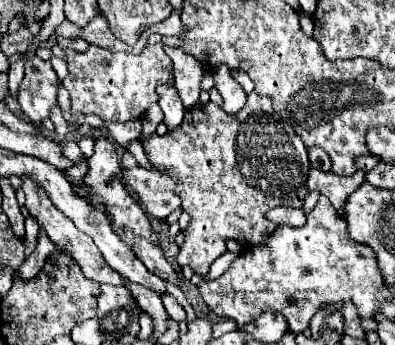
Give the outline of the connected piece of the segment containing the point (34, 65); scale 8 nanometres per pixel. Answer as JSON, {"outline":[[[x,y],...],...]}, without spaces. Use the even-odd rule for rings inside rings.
{"outline":[[[33,58],[25,62],[25,78],[19,86],[19,104],[23,114],[39,124],[49,118],[51,106],[57,102],[59,78],[51,68],[51,62]]]}

